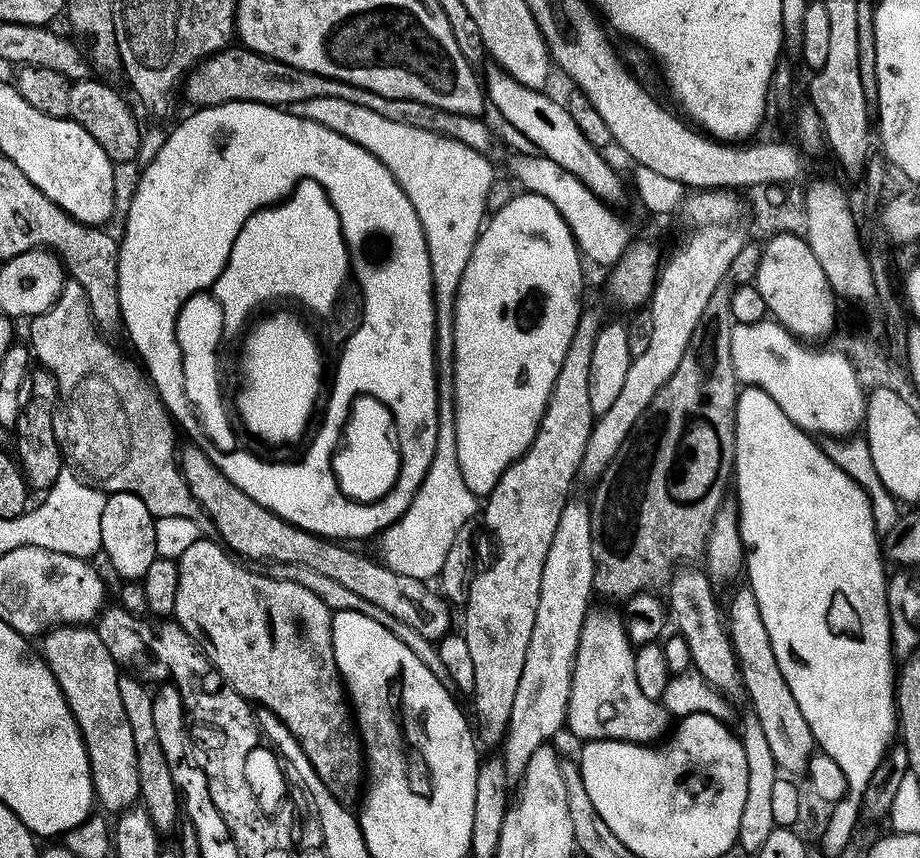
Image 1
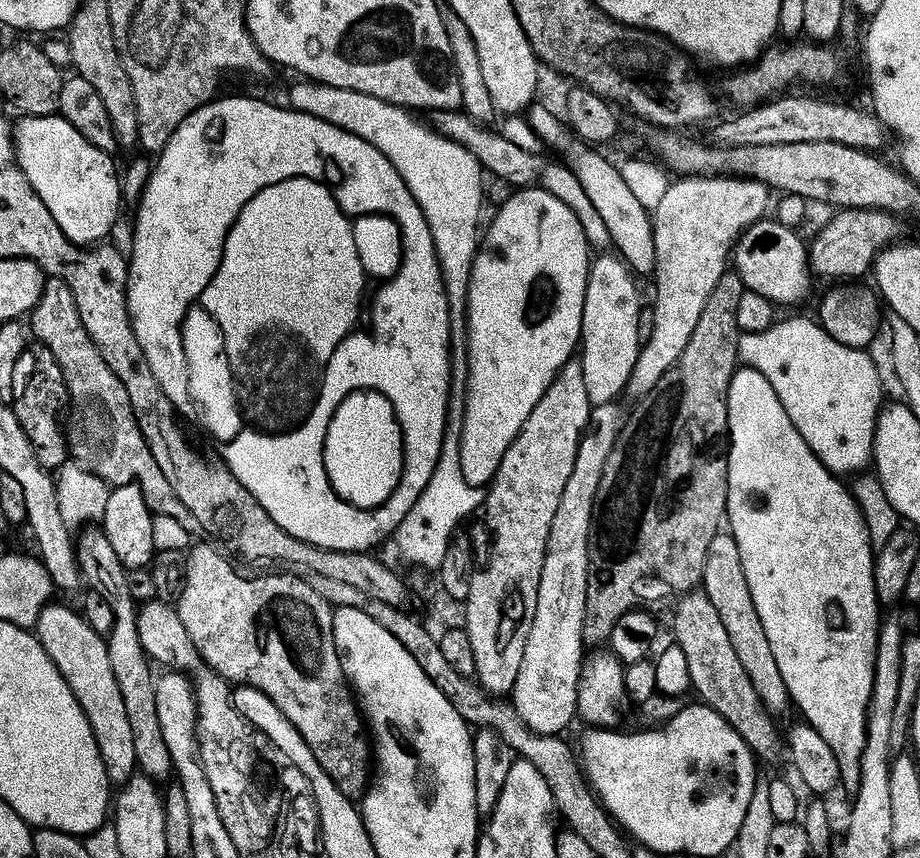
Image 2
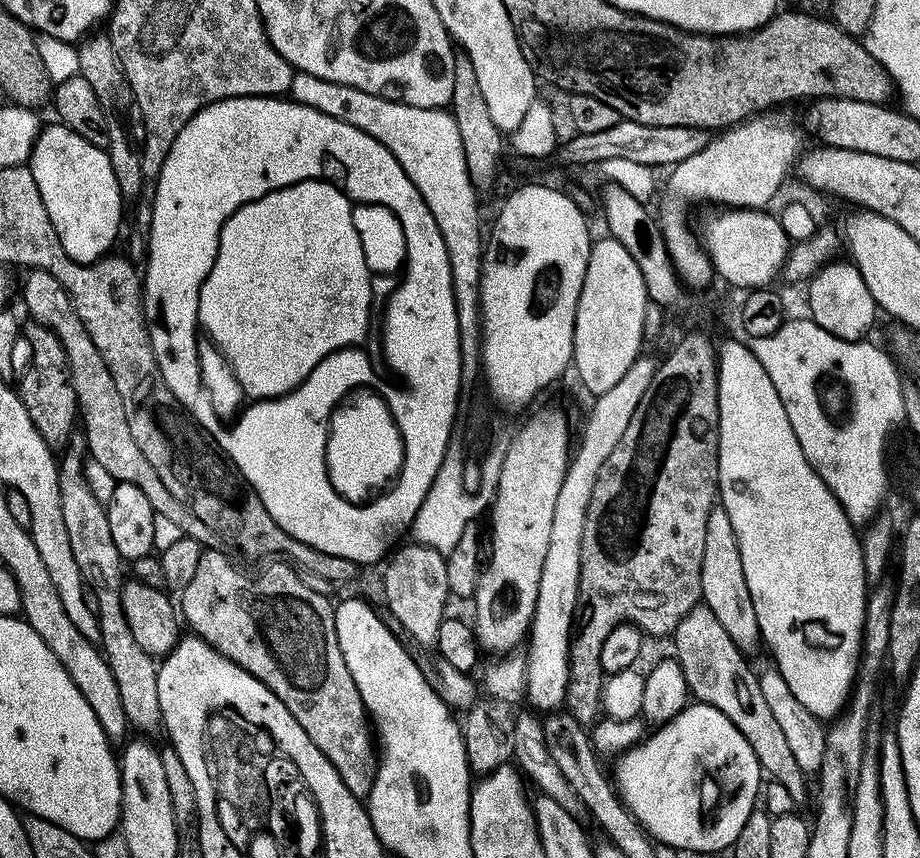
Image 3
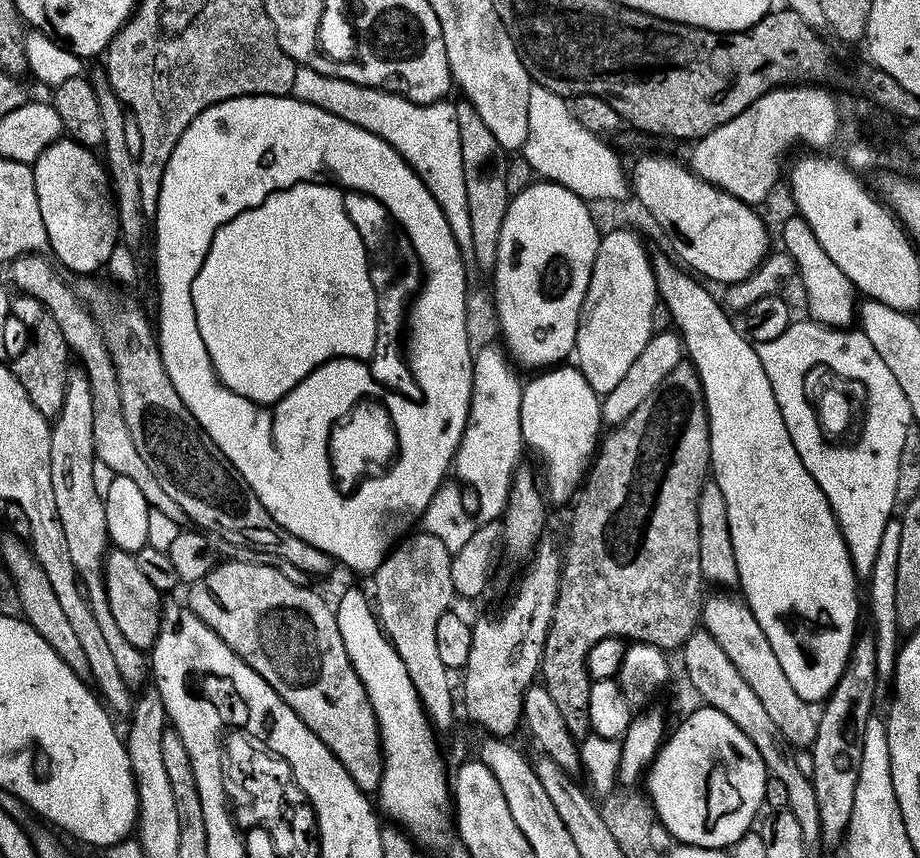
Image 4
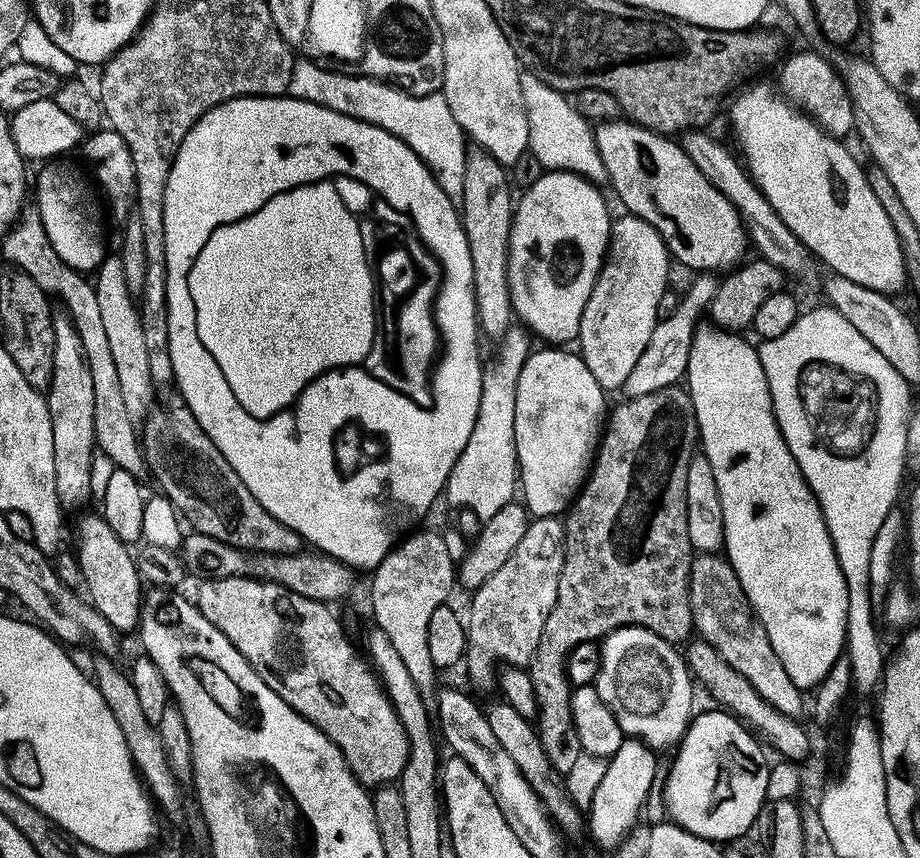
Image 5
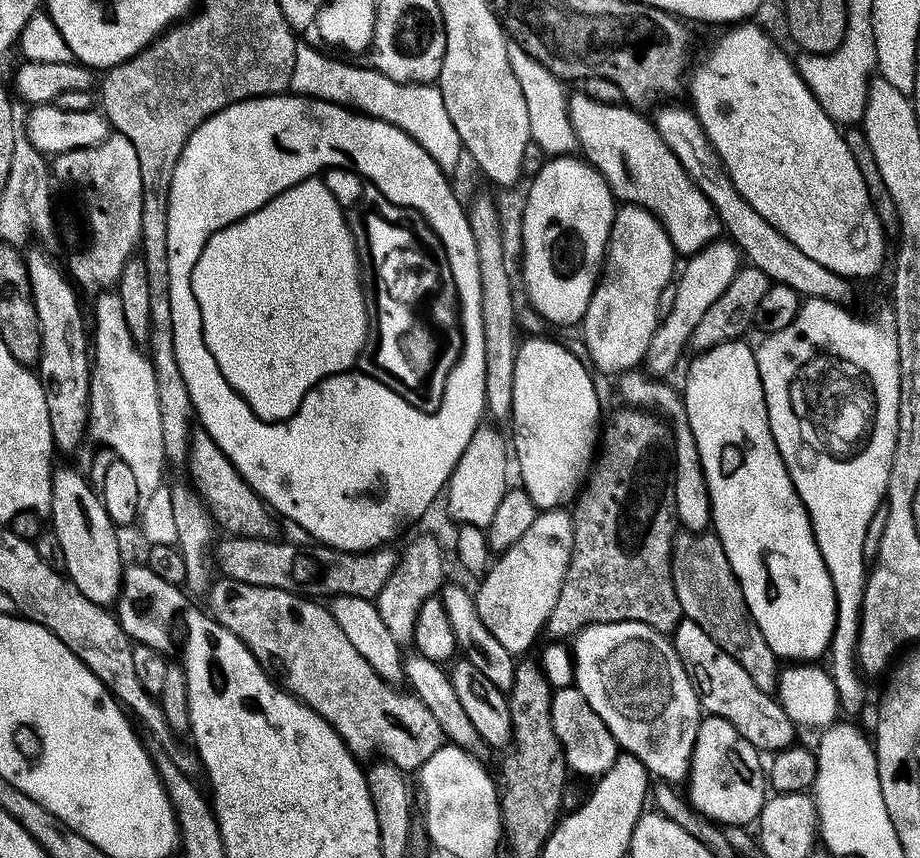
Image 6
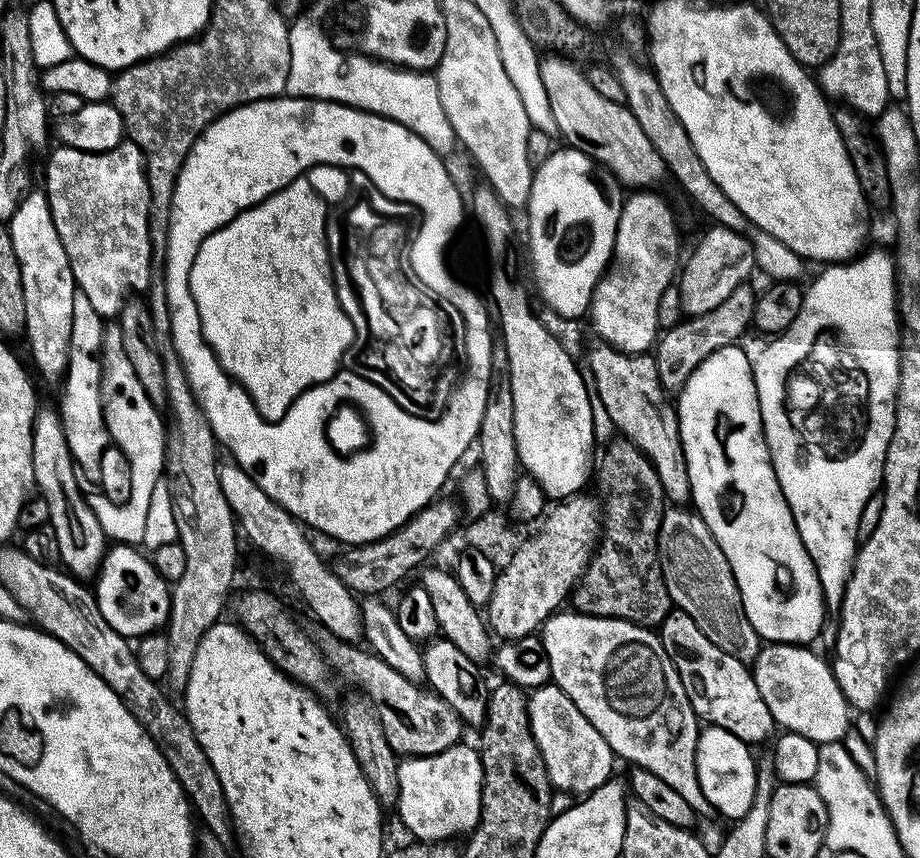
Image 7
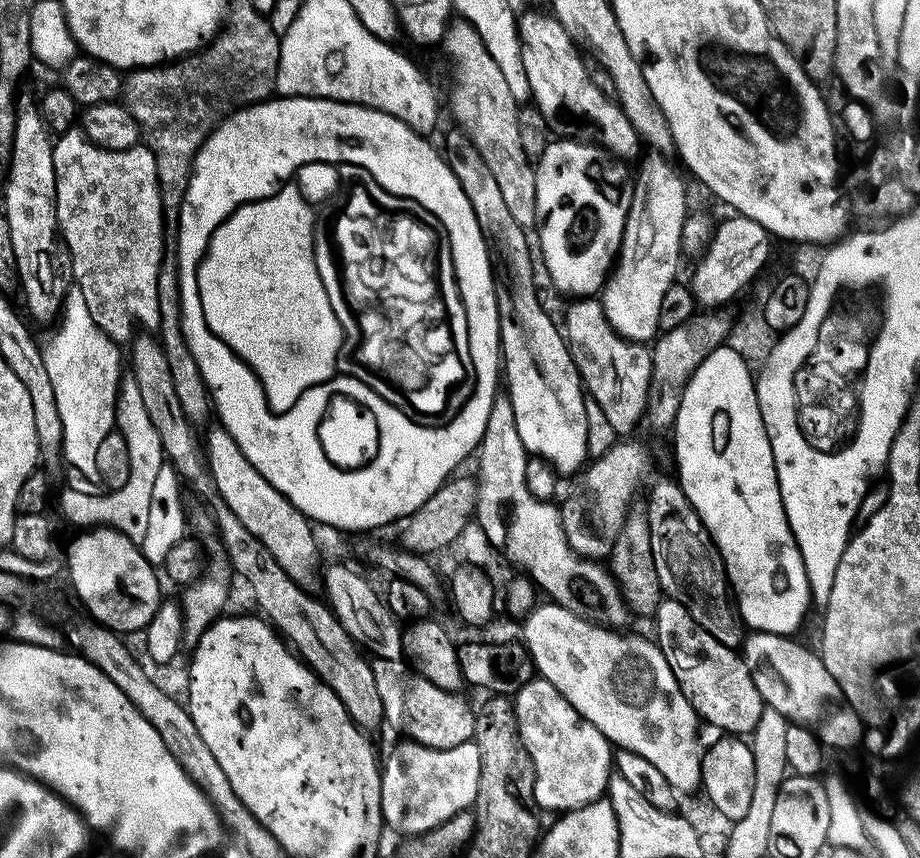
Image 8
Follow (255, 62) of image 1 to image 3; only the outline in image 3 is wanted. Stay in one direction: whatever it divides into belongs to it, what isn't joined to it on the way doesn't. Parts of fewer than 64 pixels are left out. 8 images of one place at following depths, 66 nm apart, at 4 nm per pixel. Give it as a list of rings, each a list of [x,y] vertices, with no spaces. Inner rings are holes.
[[[621,119],[618,123],[601,133],[575,133],[573,137],[557,145],[554,160],[562,166],[578,166],[580,164],[599,164],[602,161],[629,159],[630,162],[641,163],[651,168],[658,166],[673,167],[685,161],[691,155],[705,149],[712,139],[709,129],[684,127],[652,127],[645,123]]]

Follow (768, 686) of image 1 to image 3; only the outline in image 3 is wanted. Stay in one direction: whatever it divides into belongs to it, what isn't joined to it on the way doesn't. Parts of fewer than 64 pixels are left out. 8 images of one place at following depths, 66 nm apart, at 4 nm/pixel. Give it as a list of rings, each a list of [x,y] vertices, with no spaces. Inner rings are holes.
[[[722,506],[710,510],[710,518],[706,522],[706,543],[702,549],[702,590],[700,591],[702,603],[726,626],[726,634],[741,648],[749,650],[755,644],[761,643],[758,614],[754,614],[754,598],[750,598],[750,590],[746,587],[746,574],[742,571],[742,554],[738,550],[738,538],[734,534],[734,525],[730,523],[730,514]]]

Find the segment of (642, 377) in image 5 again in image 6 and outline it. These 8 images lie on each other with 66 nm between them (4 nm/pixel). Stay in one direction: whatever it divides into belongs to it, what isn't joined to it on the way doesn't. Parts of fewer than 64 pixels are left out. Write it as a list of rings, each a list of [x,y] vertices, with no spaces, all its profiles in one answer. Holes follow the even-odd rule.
[[[717,238],[701,252],[687,257],[683,264],[674,280],[677,286],[674,307],[665,320],[657,323],[642,361],[643,367],[657,378],[667,377],[667,372],[675,370],[680,355],[689,347],[694,328],[701,322],[706,310],[725,293],[736,272],[742,267],[742,253],[731,239]]]

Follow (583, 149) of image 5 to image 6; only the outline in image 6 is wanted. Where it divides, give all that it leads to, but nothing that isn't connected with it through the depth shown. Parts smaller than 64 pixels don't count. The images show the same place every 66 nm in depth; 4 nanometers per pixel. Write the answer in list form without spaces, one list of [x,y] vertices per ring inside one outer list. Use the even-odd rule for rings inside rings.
[[[515,42],[508,45],[508,57],[510,58],[510,70],[514,70],[514,78],[518,78],[518,86],[522,86],[522,98],[526,98],[526,110],[530,118],[530,130],[528,131],[531,143],[542,146],[542,150],[552,158],[567,156],[577,151],[578,145],[574,126],[570,126],[568,117],[568,99],[563,92],[561,81],[556,79],[546,66],[542,66],[522,46]]]

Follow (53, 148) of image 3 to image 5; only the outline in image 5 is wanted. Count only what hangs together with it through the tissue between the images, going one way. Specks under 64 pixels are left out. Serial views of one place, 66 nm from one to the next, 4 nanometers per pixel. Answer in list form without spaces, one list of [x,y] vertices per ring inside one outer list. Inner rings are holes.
[[[60,162],[49,163],[43,168],[37,182],[36,179],[34,182],[35,207],[54,252],[62,262],[81,274],[97,271],[106,257],[106,250],[100,222],[88,202],[83,182]]]

